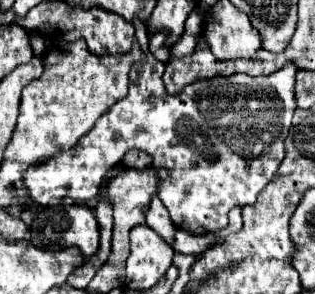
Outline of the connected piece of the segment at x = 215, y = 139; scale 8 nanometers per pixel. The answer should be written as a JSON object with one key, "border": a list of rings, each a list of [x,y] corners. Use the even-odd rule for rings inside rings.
{"border":[[[134,21],[134,25],[146,59],[130,69],[128,95],[114,103],[114,107],[110,107],[110,111],[106,111],[106,115],[98,119],[92,131],[88,131],[70,151],[50,155],[46,163],[38,163],[38,167],[30,167],[30,171],[26,171],[26,175],[22,177],[30,197],[26,207],[46,207],[54,197],[70,197],[76,203],[86,203],[88,199],[98,195],[106,171],[122,163],[122,157],[130,149],[138,149],[152,157],[152,167],[158,171],[160,177],[158,197],[178,229],[186,229],[196,235],[222,231],[228,225],[228,211],[234,207],[252,205],[256,201],[256,195],[274,177],[274,171],[284,159],[284,139],[290,131],[292,113],[296,109],[294,79],[298,73],[298,65],[286,63],[286,67],[274,71],[268,77],[230,75],[200,79],[198,83],[186,85],[178,95],[170,95],[162,83],[164,63],[160,63],[148,51],[144,25],[140,21]]]}

